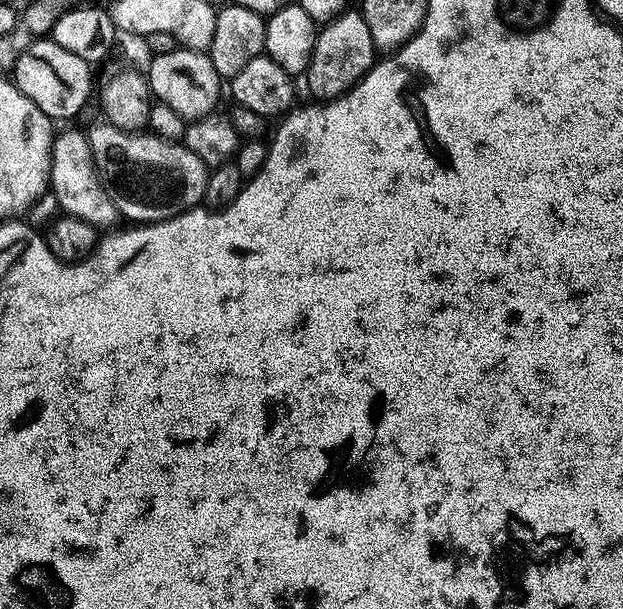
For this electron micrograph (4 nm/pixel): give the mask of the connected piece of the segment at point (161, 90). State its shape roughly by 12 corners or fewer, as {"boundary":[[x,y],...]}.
{"boundary":[[204,51],[152,55],[149,92],[185,121],[220,99],[220,74]]}

